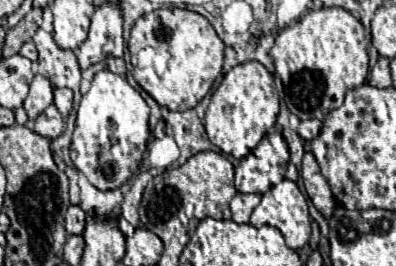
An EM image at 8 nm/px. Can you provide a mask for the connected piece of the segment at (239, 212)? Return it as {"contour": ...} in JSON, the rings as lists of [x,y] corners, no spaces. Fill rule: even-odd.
{"contour":[[[236,194],[230,202],[230,210],[232,210],[232,220],[238,224],[246,224],[250,220],[252,210],[260,204],[260,196],[258,194]]]}

